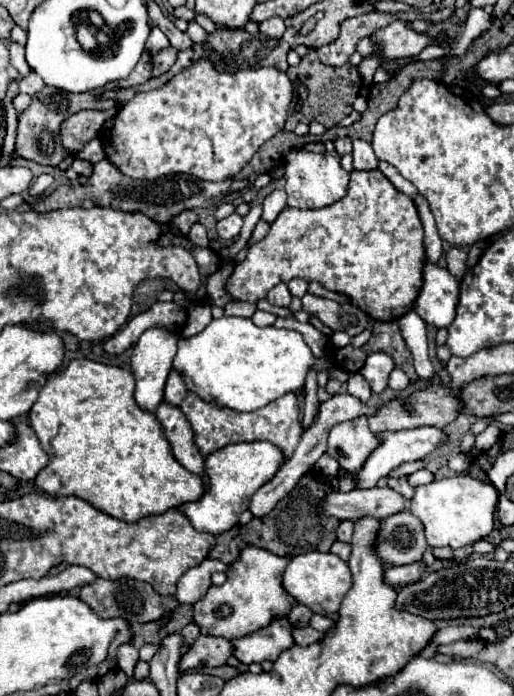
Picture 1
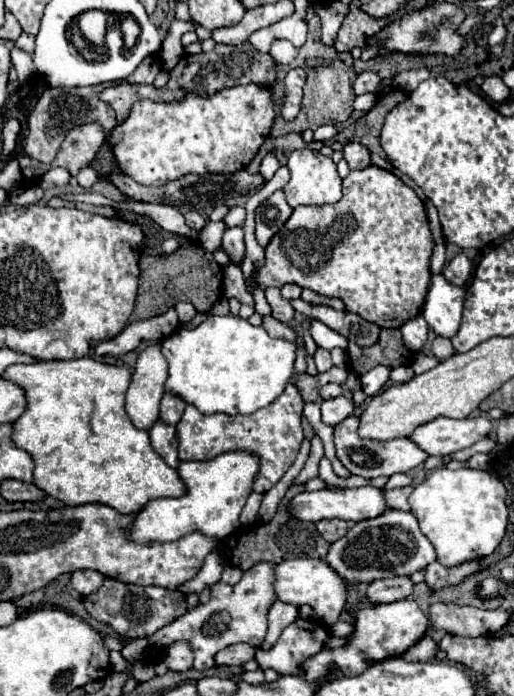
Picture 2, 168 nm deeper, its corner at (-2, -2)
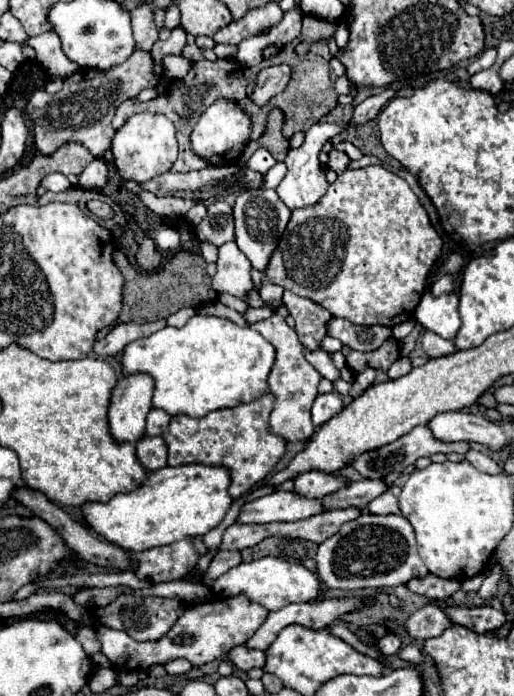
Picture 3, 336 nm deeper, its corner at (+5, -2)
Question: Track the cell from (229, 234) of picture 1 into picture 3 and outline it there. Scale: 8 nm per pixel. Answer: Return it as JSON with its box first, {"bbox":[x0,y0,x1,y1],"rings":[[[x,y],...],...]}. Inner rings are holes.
{"bbox":[211,241,255,299],"rings":[[[235,241],[225,243],[219,247],[219,261],[217,261],[217,273],[211,281],[211,287],[217,293],[227,293],[239,299],[247,299],[249,293],[255,289],[251,279],[251,261],[239,253],[239,247]]]}

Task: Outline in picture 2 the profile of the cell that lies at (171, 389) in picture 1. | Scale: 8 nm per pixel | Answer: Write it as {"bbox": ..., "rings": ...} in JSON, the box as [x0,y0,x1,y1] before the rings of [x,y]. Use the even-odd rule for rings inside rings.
{"bbox":[160,393,186,425],"rings":[[[164,393],[160,403],[160,419],[168,425],[176,425],[186,409],[186,401],[176,393]]]}

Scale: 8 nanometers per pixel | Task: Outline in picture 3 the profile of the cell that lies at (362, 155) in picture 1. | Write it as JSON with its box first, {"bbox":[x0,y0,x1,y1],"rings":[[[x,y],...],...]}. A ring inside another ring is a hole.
{"bbox":[329,149,349,175],"rings":[[[335,149],[329,153],[329,167],[331,167],[337,175],[341,175],[341,173],[347,169],[347,165],[349,165],[349,157],[347,157],[345,153],[335,151]]]}

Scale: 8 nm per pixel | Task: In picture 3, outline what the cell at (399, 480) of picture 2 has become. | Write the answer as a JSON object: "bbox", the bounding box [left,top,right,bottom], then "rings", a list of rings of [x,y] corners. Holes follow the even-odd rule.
{"bbox":[319,479,387,511],"rings":[[[363,479],[359,483],[345,485],[343,489],[339,489],[339,493],[329,493],[327,497],[323,497],[319,501],[323,501],[323,505],[327,505],[327,509],[323,509],[323,511],[347,509],[347,507],[361,507],[363,509],[375,497],[385,493],[385,489],[387,489],[387,485],[383,479]]]}

